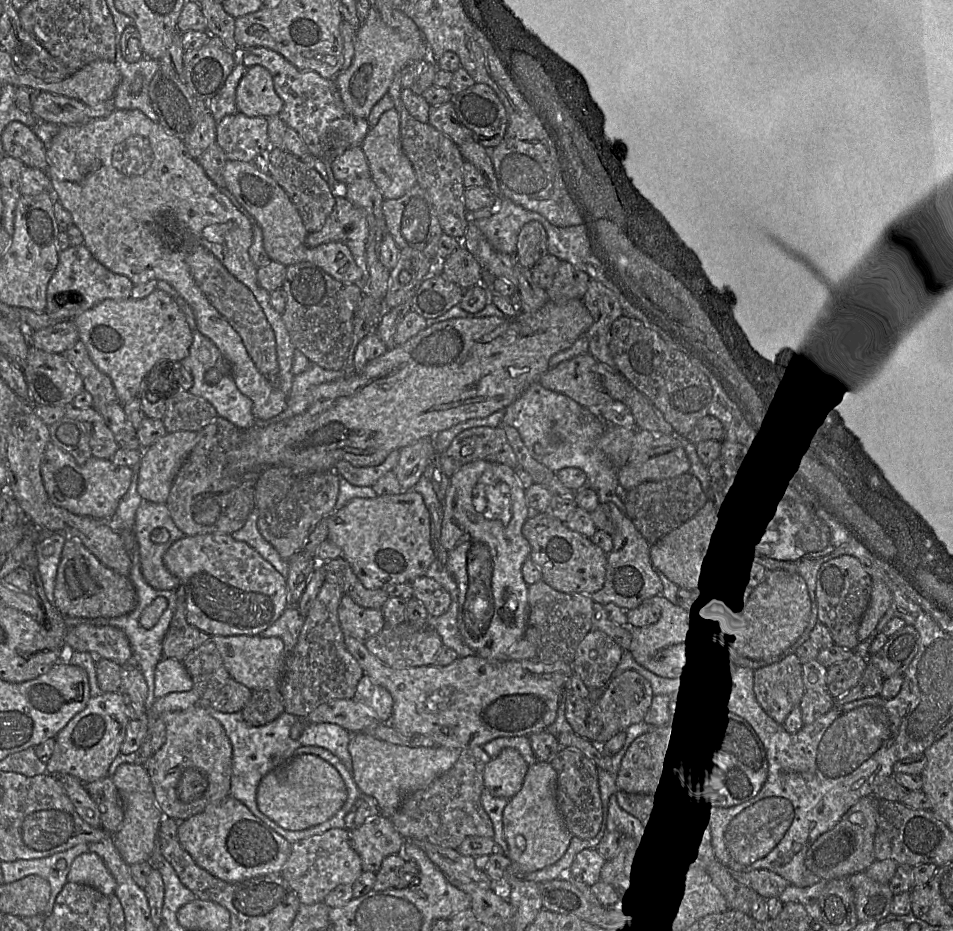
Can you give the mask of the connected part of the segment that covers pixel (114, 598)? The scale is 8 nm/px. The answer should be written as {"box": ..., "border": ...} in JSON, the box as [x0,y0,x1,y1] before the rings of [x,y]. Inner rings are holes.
{"box":[54,538,137,618],"border":[[[67,538],[57,570],[54,605],[64,617],[114,618],[135,609],[137,593],[129,576],[105,566],[79,540]]]}

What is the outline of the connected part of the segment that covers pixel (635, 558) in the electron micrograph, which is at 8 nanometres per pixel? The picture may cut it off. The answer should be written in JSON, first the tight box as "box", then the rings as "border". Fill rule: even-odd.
{"box":[593,502,663,611],"border":[[[610,502],[610,509],[614,523],[612,534],[613,549],[607,554],[606,578],[603,587],[593,593],[594,602],[602,605],[613,603],[619,608],[629,611],[637,608],[645,599],[661,595],[663,583],[650,559],[651,545],[637,530],[631,519],[615,503]]]}

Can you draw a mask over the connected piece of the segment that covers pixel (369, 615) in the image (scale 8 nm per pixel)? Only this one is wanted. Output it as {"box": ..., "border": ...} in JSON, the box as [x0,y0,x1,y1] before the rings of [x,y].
{"box":[338,594,386,641],"border":[[[345,594],[338,606],[338,618],[344,635],[360,641],[375,636],[386,626],[381,609],[364,608]]]}

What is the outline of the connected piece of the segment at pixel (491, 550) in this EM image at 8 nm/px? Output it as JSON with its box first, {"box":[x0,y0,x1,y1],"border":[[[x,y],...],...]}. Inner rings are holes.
{"box":[440,460,531,660],"border":[[[476,460],[463,465],[451,477],[443,501],[443,517],[441,523],[440,542],[447,551],[447,568],[454,578],[458,587],[458,628],[465,644],[470,647],[475,655],[491,660],[508,660],[508,653],[516,642],[523,636],[527,624],[528,605],[528,585],[522,576],[522,566],[529,559],[531,546],[523,536],[522,528],[526,520],[530,517],[530,511],[525,498],[525,489],[519,483],[515,470],[511,467],[495,462]]]}

